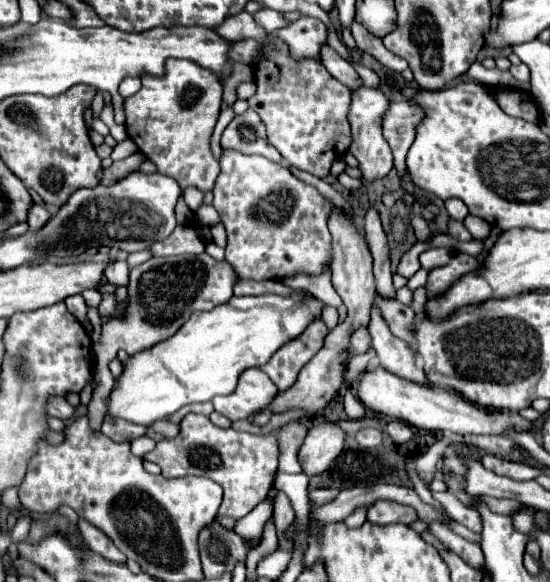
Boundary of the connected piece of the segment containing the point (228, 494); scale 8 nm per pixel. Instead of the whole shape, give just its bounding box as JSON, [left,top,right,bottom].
[143,413,279,519]

